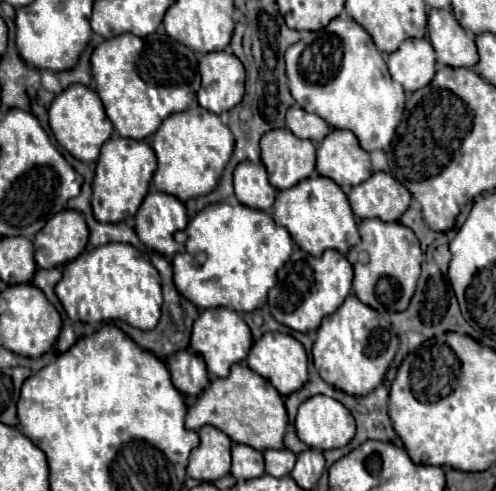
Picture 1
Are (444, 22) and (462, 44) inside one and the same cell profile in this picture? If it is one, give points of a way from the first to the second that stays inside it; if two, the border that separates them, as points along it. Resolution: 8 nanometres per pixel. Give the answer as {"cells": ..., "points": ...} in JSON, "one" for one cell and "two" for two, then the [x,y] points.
{"cells":"one","points":[[458,30]]}

